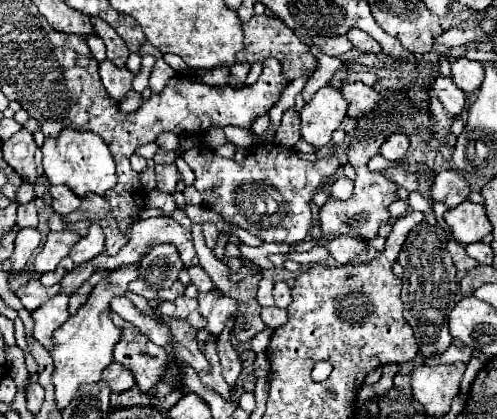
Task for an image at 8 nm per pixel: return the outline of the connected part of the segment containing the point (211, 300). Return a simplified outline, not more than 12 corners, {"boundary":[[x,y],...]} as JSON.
{"boundary":[[210,290],[198,296],[204,330],[220,336],[234,300]]}

